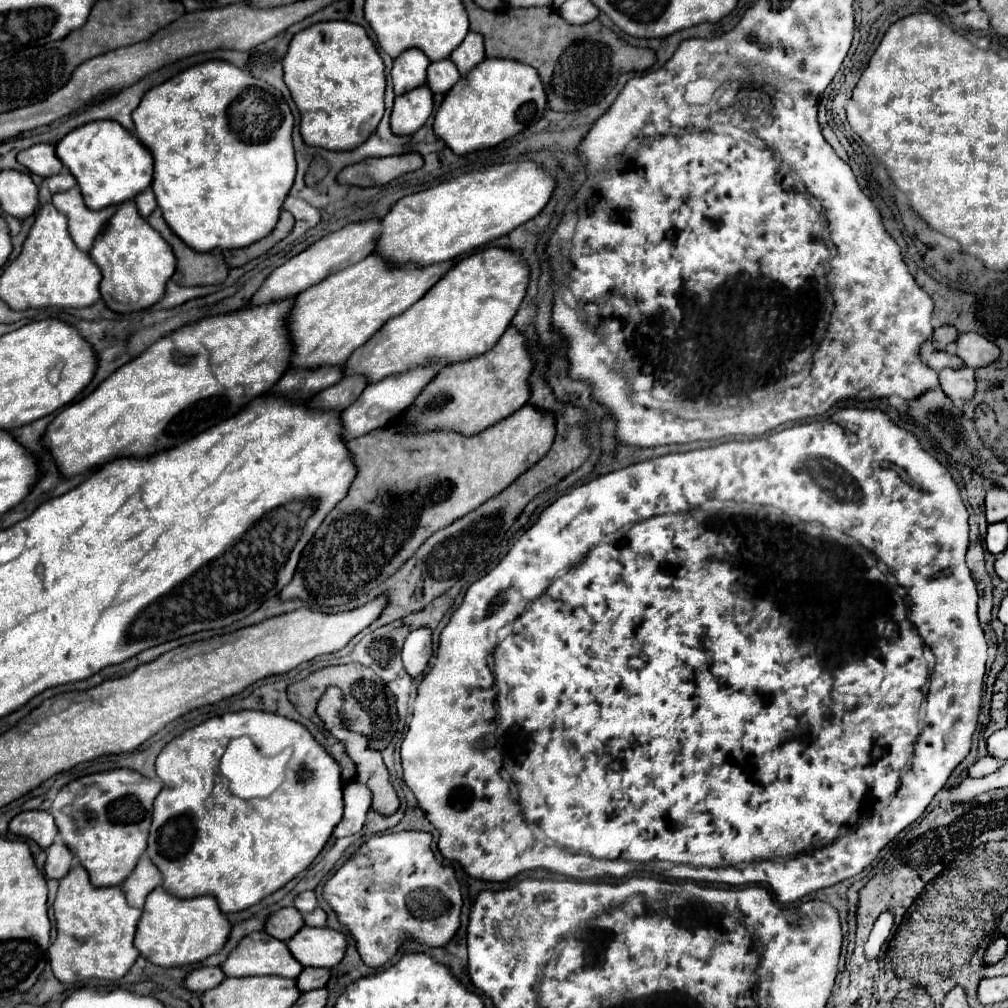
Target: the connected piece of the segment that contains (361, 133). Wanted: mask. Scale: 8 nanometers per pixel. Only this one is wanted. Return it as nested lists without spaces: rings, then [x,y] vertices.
[[[324,21],[300,31],[284,57],[284,81],[300,111],[306,145],[350,151],[362,145],[384,115],[384,63],[364,27],[348,21]]]

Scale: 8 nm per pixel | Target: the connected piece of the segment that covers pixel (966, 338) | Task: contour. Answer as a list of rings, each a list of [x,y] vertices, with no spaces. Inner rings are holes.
[[[962,333],[956,339],[956,355],[964,361],[964,365],[976,369],[992,365],[998,359],[1000,349],[978,333]]]

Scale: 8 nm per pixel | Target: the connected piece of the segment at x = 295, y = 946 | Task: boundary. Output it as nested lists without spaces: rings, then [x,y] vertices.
[[[302,927],[286,945],[304,967],[334,967],[344,959],[346,935],[330,927]]]

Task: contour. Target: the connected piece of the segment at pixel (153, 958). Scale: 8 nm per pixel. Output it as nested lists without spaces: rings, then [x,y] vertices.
[[[158,887],[146,897],[134,945],[144,959],[158,967],[182,967],[218,953],[228,941],[228,935],[230,923],[220,913],[218,903],[212,897],[178,899]]]

